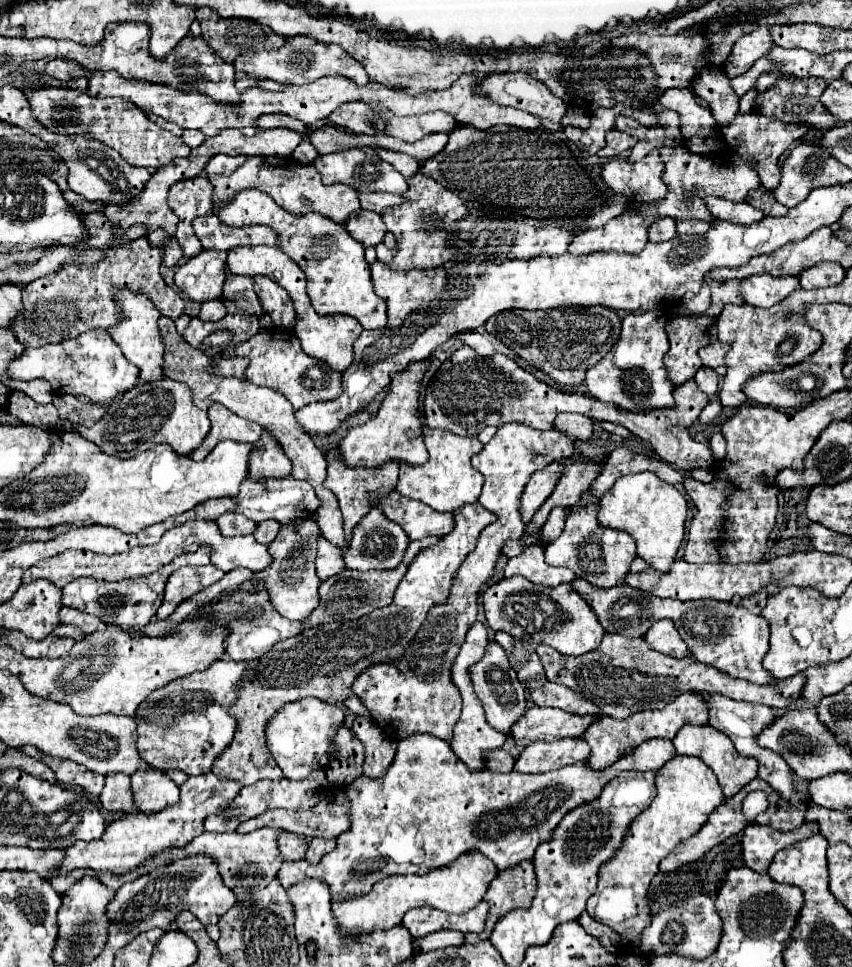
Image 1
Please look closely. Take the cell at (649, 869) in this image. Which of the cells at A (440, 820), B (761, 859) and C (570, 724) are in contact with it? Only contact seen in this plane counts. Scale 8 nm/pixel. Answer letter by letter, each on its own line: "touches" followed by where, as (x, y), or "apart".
A: touches (667, 761)
B: apart
C: apart

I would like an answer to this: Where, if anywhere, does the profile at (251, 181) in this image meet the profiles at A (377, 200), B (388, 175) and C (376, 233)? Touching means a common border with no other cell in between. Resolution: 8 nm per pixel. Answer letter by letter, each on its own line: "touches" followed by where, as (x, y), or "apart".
A: touches (359, 201)
B: touches (333, 183)
C: touches (351, 214)

